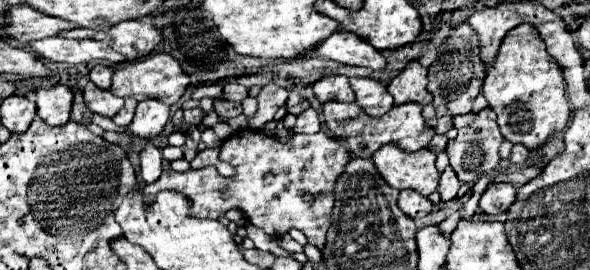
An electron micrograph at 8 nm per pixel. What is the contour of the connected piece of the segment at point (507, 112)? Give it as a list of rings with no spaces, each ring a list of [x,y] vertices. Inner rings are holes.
[[[521,24],[505,36],[495,66],[487,70],[482,93],[497,114],[503,138],[511,144],[523,144],[525,148],[535,150],[567,128],[571,108],[565,96],[561,66],[547,54],[545,42],[541,42],[537,30],[529,24]]]

